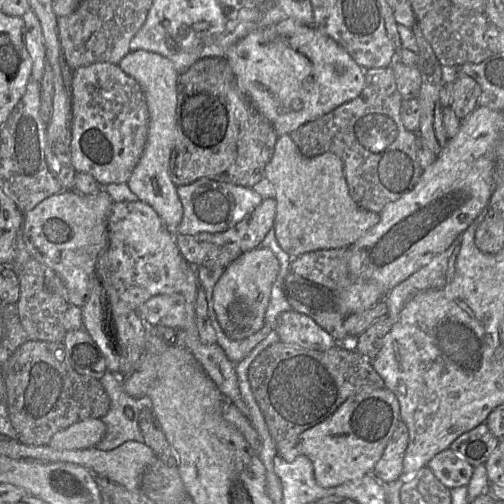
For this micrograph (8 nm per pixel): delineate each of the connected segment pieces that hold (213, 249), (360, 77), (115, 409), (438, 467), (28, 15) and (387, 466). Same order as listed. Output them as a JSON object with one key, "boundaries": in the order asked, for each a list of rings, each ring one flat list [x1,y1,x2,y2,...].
{"boundaries":[[[265,198,239,223,224,232,202,232,195,235,174,233,175,242,183,259,194,267,204,266,208,269,225,269,231,262,243,253,257,248,269,230,274,227,276,215,275,198]],[[292,19,251,32,231,46,224,58,231,67,238,88,270,121,278,136,289,134,353,100,360,95,365,85,365,70,342,46,314,25,302,24]],[[108,369,99,381,110,398,110,408,100,418,106,425,106,434,95,448,110,451,127,441,143,443,138,419,140,410,148,405,148,399,138,400,129,396,118,375]],[[449,448,437,453,427,467,449,489,467,486,474,469]],[[30,8,23,16,25,47,32,60,31,78,41,81,45,65,45,46,40,22]],[[399,419,380,459,375,464,372,475,382,484,390,484,403,475,403,459,408,446,408,428]]]}

